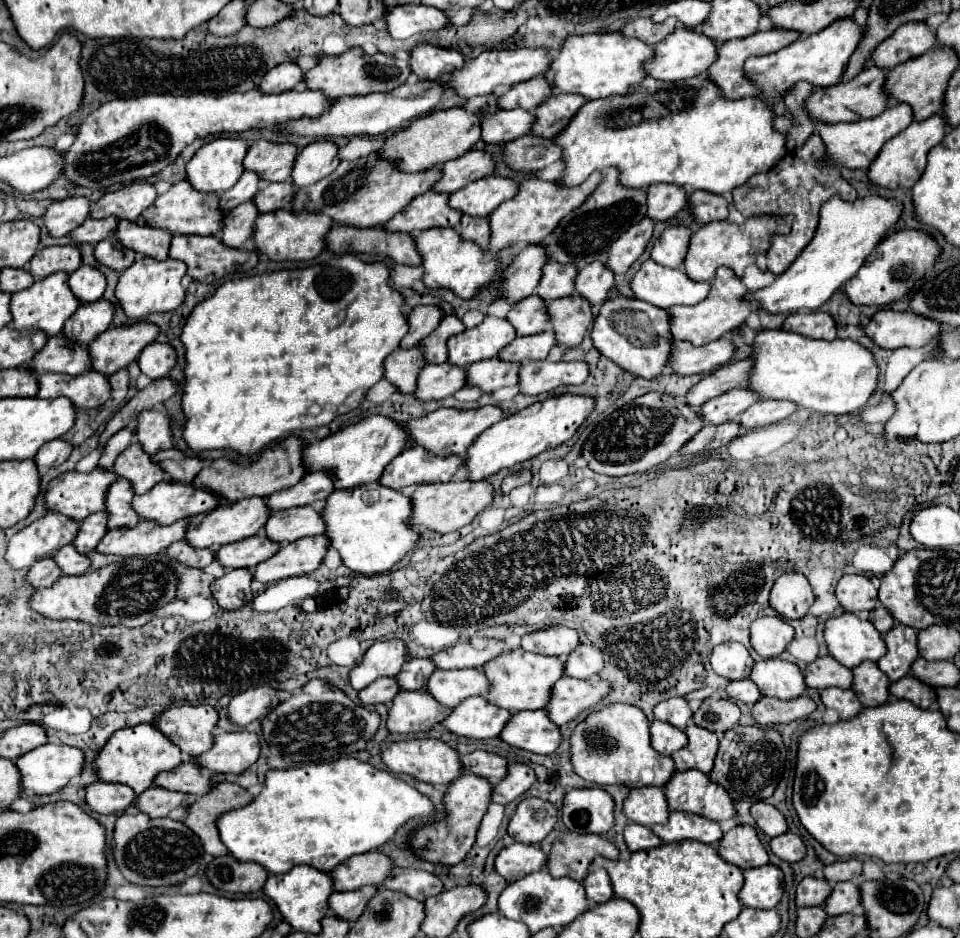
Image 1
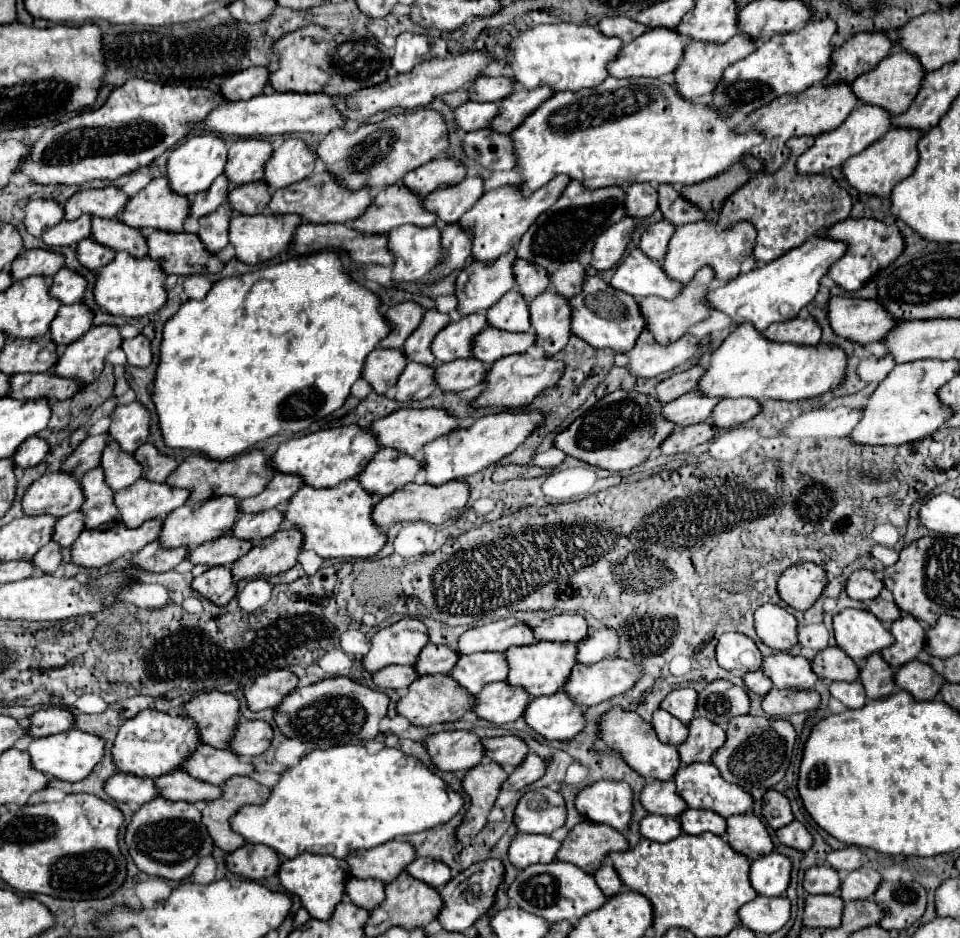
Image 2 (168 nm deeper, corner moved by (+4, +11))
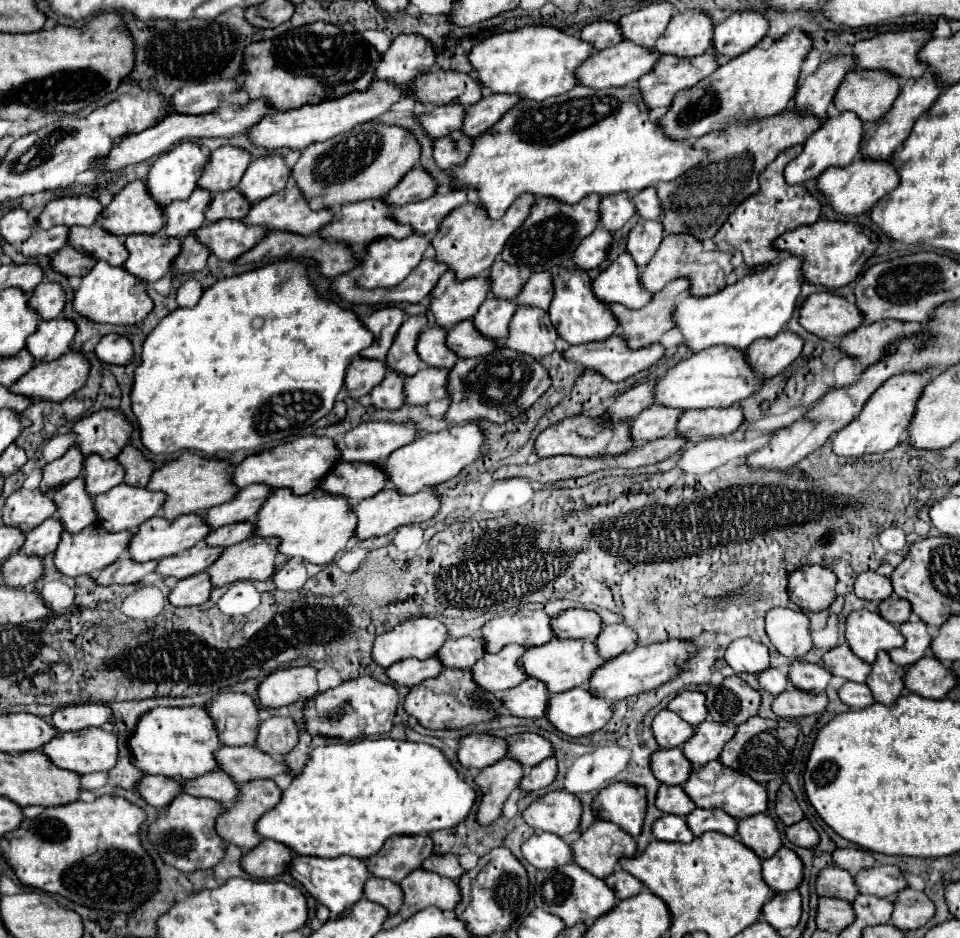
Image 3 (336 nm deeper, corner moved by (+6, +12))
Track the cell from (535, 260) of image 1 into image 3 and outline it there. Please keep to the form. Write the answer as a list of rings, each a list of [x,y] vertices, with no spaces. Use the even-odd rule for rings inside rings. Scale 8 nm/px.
[[[454,272],[442,274],[434,288],[434,302],[430,306],[430,314],[442,328],[452,328],[458,322],[472,318],[482,302],[490,294],[490,278],[478,276],[468,280],[456,280]]]

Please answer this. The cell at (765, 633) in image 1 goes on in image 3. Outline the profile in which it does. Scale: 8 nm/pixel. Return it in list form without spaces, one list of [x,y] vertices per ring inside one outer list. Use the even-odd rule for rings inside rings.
[[[772,608],[766,614],[766,634],[774,648],[788,656],[800,658],[812,648],[808,618],[800,610]]]

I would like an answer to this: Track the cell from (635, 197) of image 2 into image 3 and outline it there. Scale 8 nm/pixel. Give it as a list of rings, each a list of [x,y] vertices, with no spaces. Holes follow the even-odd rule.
[[[622,192],[618,196],[604,196],[600,204],[600,222],[606,230],[620,230],[626,222],[636,216],[634,200],[630,194]]]

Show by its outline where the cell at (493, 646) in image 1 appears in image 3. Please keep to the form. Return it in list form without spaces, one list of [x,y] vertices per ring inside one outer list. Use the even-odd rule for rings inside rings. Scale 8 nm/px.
[[[522,610],[492,618],[482,626],[480,636],[486,640],[486,652],[498,652],[506,644],[522,644],[524,648],[542,646],[554,638],[550,618],[542,610]]]

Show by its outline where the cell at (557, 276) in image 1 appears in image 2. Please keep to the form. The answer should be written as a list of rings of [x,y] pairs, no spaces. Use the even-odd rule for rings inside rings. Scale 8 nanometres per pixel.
[[[514,259],[512,269],[518,291],[524,295],[526,303],[530,303],[534,297],[548,289],[548,271],[540,269],[540,265],[528,265],[528,261]]]

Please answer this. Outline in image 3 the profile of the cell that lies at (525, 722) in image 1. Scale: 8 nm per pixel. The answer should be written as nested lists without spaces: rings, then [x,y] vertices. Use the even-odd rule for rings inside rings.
[[[580,686],[550,696],[546,720],[564,736],[578,738],[600,730],[612,716],[612,704]]]

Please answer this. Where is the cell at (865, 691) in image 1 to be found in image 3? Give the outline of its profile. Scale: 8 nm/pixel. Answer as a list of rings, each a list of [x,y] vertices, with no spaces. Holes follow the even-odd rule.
[[[878,652],[876,662],[872,664],[872,672],[866,678],[866,684],[870,686],[874,700],[888,706],[902,694],[902,676],[904,668],[896,666],[886,652]]]

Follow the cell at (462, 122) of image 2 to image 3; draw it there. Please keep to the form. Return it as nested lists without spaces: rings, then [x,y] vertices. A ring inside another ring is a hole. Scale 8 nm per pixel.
[[[446,104],[446,106],[430,106],[426,114],[418,116],[422,128],[432,138],[446,136],[454,130],[462,128],[462,116],[466,112],[466,106],[462,104]]]

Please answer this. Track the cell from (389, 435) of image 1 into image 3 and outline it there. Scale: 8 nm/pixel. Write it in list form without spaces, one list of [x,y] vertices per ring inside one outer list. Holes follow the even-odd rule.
[[[302,436],[276,448],[248,456],[242,464],[236,466],[232,480],[238,488],[244,488],[246,484],[268,484],[272,488],[292,488],[296,496],[302,496],[316,490],[318,484],[322,482],[322,476],[326,476],[326,472],[330,472],[330,468],[336,462],[338,462],[338,448],[334,448],[332,438]]]

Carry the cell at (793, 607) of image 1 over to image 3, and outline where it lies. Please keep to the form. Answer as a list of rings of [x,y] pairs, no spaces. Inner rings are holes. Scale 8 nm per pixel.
[[[806,564],[790,574],[788,596],[804,612],[822,612],[836,598],[836,582],[838,578],[832,570],[818,564]]]

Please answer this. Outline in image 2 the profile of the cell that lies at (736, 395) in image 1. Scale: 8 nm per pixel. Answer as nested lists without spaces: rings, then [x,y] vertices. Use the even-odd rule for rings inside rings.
[[[690,391],[662,407],[662,415],[666,421],[674,423],[676,427],[686,427],[694,423],[702,423],[710,417],[714,405],[720,399],[716,397],[700,397],[698,393]]]

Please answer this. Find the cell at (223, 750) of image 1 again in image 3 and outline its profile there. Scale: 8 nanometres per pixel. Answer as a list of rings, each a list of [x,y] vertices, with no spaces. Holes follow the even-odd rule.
[[[266,718],[256,736],[258,750],[282,758],[286,756],[298,742],[298,726],[290,718]]]

